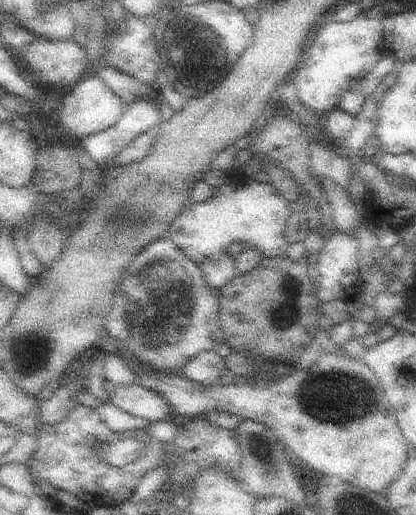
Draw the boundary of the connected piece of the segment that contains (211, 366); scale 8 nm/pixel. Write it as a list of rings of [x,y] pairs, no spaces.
[[[204,351],[189,362],[181,374],[192,382],[211,387],[220,383],[227,370],[225,358],[216,351]]]

